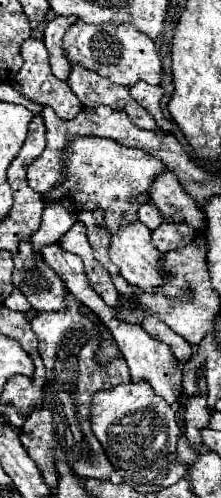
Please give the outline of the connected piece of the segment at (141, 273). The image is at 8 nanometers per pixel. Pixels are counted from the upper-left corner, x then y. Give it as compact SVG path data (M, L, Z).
M124 222L118 232L110 236L108 256L120 268L120 274L128 284L140 286L152 292L154 286L162 284L158 274L158 260L162 254L150 240L150 230L140 222Z

